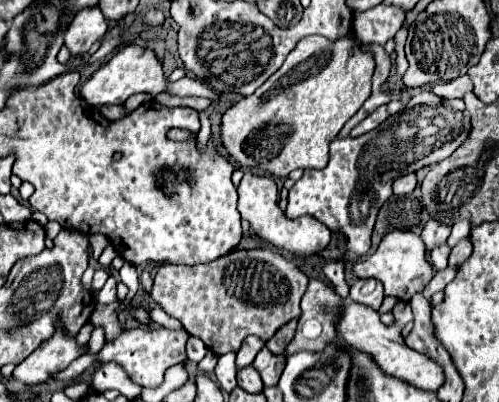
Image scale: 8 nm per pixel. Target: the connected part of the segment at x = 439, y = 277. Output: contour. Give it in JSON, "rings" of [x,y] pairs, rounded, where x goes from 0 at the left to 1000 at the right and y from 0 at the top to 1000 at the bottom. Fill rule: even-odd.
{"rings":[[[892,667],[892,672],[880,672],[880,677],[872,677],[872,687],[868,687],[868,697],[852,711],[852,721],[848,721],[848,731],[856,736],[856,746],[864,751],[864,736],[872,731],[872,726],[880,726],[880,721],[892,721],[892,711],[912,692],[912,667]]]}

